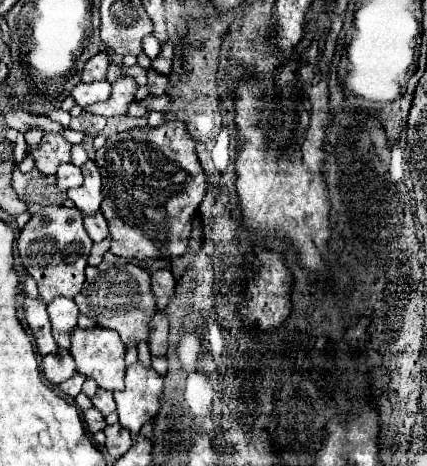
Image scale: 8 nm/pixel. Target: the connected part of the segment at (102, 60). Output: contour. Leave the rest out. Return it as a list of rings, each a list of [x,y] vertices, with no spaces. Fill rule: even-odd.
[[[99,52],[93,58],[87,60],[85,68],[83,68],[83,82],[95,82],[95,80],[103,80],[107,76],[107,68],[111,64],[111,58],[107,52]]]

